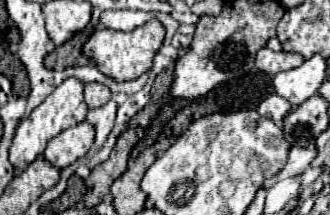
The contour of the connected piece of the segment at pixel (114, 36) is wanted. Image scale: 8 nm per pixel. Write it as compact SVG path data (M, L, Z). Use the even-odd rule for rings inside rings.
M152 19L148 23L144 23L142 27L136 27L134 31L114 31L114 29L96 29L88 41L82 45L82 53L90 59L96 61L98 69L106 75L112 77L116 81L130 81L140 77L142 73L146 73L152 67L152 59L156 55L156 51L160 49L164 41L164 27L158 19Z

